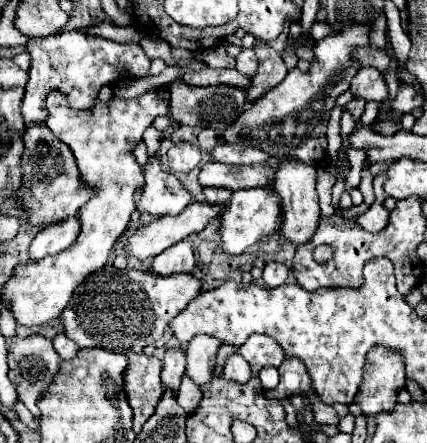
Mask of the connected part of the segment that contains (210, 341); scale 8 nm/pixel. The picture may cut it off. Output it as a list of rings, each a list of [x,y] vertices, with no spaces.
[[[196,336],[186,348],[186,376],[194,380],[194,384],[204,386],[210,382],[214,366],[216,366],[216,352],[220,344],[212,336]]]

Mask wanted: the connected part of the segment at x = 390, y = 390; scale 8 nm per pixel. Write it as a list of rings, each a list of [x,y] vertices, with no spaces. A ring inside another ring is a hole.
[[[372,348],[366,356],[362,384],[354,402],[362,408],[364,416],[378,416],[392,412],[398,402],[398,392],[404,388],[406,376],[398,352]]]

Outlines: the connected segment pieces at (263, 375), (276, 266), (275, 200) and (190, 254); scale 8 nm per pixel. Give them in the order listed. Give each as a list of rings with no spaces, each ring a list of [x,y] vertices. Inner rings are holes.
[[[272,366],[262,368],[259,372],[259,378],[262,388],[270,390],[270,388],[276,388],[279,383],[278,369]]]
[[[268,262],[264,266],[264,276],[262,278],[264,278],[264,282],[268,286],[280,286],[280,284],[286,282],[288,274],[290,274],[290,268],[288,266],[284,266],[280,262]]]
[[[254,188],[234,192],[228,208],[222,212],[222,226],[220,226],[220,242],[226,254],[242,254],[250,246],[254,246],[262,236],[276,232],[282,224],[282,198],[274,190]]]
[[[186,238],[174,246],[170,246],[166,252],[158,254],[150,266],[150,272],[158,276],[170,276],[178,272],[192,272],[196,264],[194,250],[192,250],[192,240]]]

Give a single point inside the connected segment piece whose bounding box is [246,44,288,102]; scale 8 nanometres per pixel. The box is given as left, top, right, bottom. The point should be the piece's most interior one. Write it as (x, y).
(272, 70)

